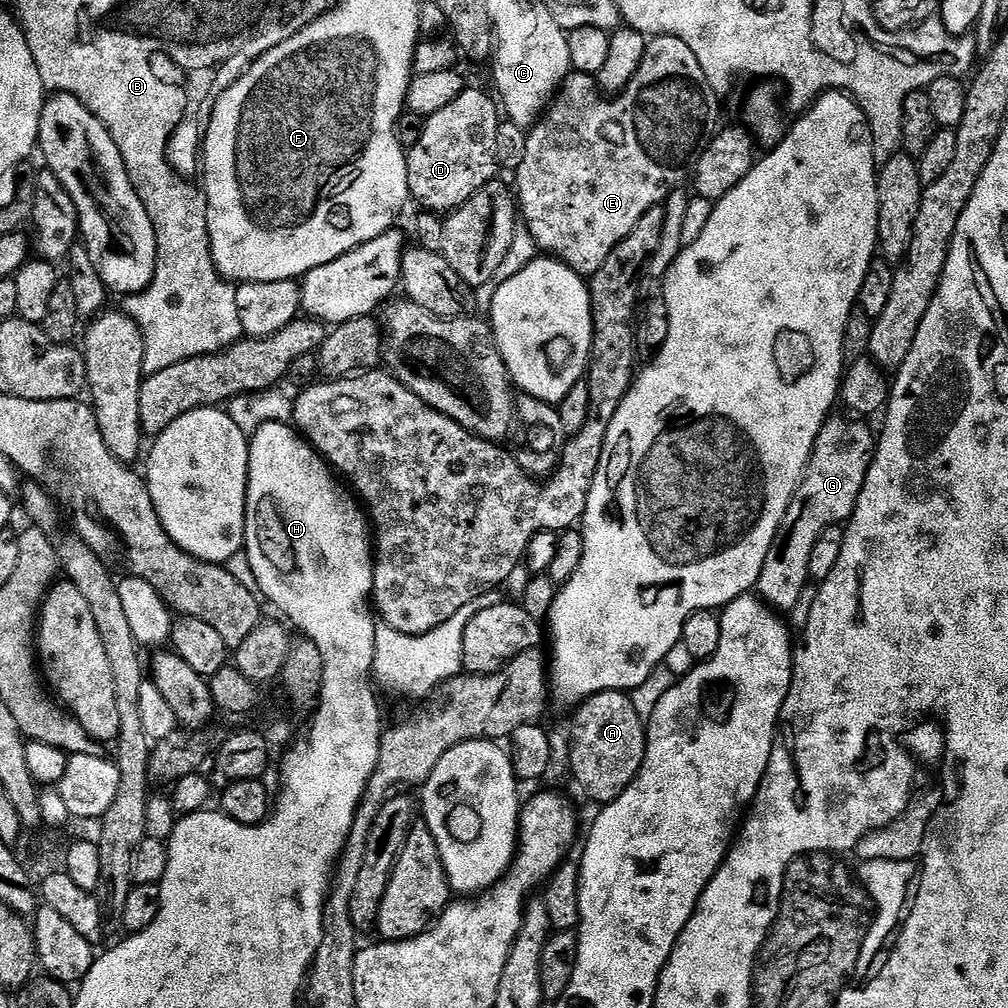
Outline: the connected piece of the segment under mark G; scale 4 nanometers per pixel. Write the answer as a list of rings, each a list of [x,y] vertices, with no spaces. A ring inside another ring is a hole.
[[[835,416],[825,420],[823,428],[816,435],[808,463],[798,477],[800,485],[794,488],[784,506],[762,557],[764,565],[761,568],[759,565],[754,580],[755,591],[776,610],[792,608],[799,602],[816,539],[835,516],[844,518],[851,512],[868,473],[868,461],[874,451],[873,429],[871,432],[860,421],[863,419],[847,420],[844,416]]]

